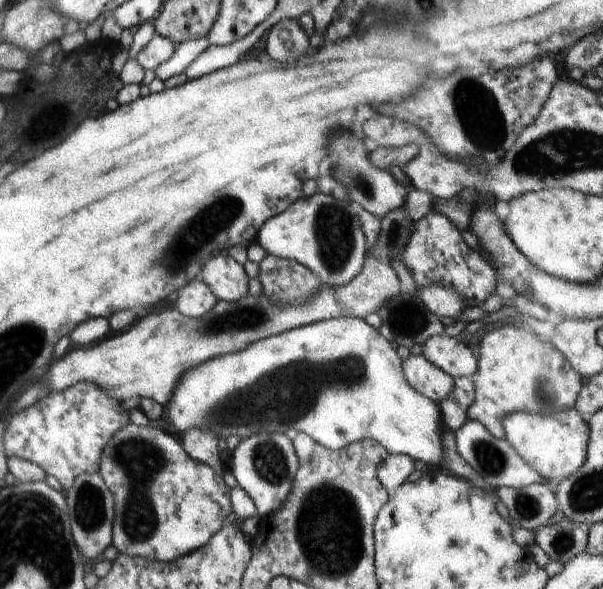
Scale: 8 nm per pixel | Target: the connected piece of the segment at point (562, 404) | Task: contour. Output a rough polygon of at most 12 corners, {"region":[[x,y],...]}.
{"region":[[485,334],[467,419],[575,408],[582,376],[547,338]]}

